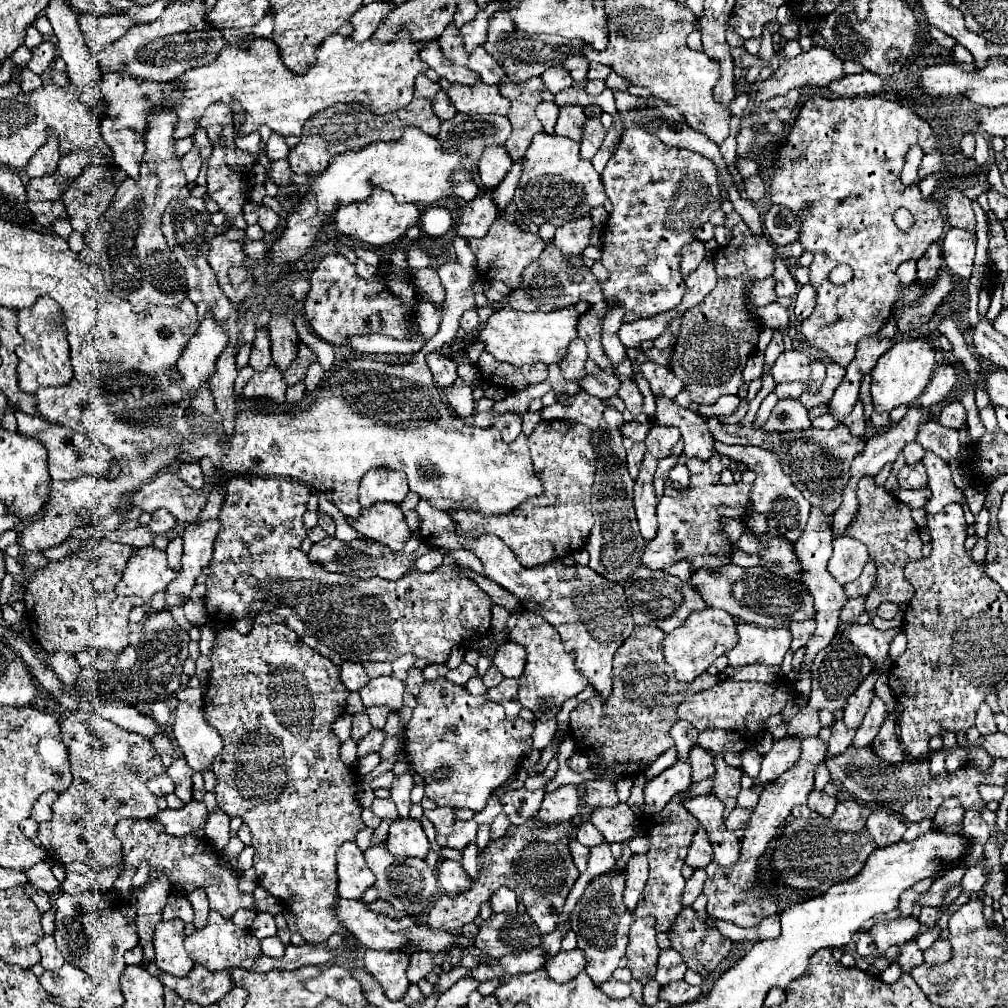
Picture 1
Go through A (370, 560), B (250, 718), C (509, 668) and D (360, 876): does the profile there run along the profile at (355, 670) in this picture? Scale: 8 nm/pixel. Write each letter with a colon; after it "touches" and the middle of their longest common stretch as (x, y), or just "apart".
A: apart
B: touches (341, 680)
C: apart
D: apart

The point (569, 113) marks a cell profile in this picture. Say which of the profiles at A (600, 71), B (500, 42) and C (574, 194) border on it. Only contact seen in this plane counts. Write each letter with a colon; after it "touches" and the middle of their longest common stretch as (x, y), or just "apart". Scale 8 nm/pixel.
A: apart
B: apart
C: touches (565, 137)

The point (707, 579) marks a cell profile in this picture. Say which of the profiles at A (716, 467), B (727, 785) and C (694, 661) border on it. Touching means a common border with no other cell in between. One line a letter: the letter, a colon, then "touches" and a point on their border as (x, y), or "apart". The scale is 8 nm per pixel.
A: touches (711, 569)
B: apart
C: touches (725, 611)

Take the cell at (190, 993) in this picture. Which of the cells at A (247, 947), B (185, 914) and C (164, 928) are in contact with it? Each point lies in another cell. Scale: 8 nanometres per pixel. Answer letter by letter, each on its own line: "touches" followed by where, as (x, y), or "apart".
A: touches (209, 969)
B: apart
C: touches (176, 975)

